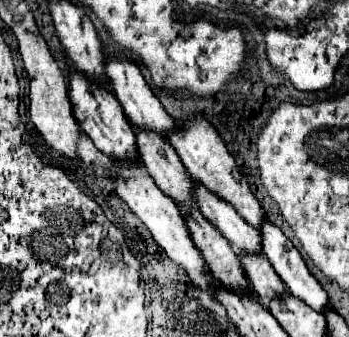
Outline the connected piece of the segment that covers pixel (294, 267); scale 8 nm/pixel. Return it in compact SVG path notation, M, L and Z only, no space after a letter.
M263 221L263 227L259 229L259 237L261 237L263 255L269 259L275 273L285 281L291 295L299 297L309 307L321 313L327 307L329 297L319 285L319 281L309 273L295 245L283 235L279 227L275 227L269 221Z

